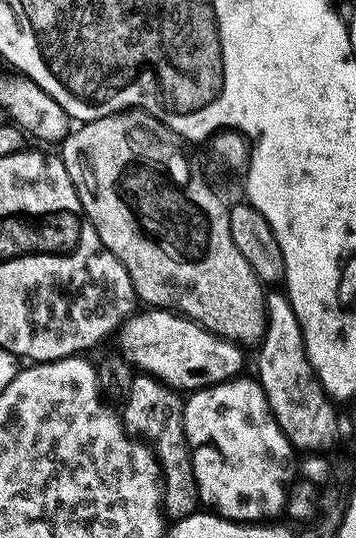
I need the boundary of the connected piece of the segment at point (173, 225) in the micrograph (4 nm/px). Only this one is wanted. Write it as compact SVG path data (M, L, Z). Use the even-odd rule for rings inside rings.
M137 111L119 112L116 116L101 116L95 120L88 120L79 123L71 131L70 135L60 144L60 155L64 166L68 170L68 178L72 178L72 186L80 198L82 208L86 211L87 218L92 222L96 234L100 234L100 242L128 270L128 278L132 278L134 295L143 305L149 306L154 310L170 310L183 315L187 320L194 320L209 332L215 332L217 336L222 336L225 340L233 340L239 346L257 346L261 344L262 337L266 332L266 298L264 285L258 280L257 274L252 270L252 266L244 260L244 257L234 242L232 242L231 231L229 230L228 205L220 202L216 194L210 188L210 183L202 175L201 171L196 170L196 164L186 160L186 156L177 148L170 144L171 137L165 124L158 121L157 116L147 116L139 114Z

